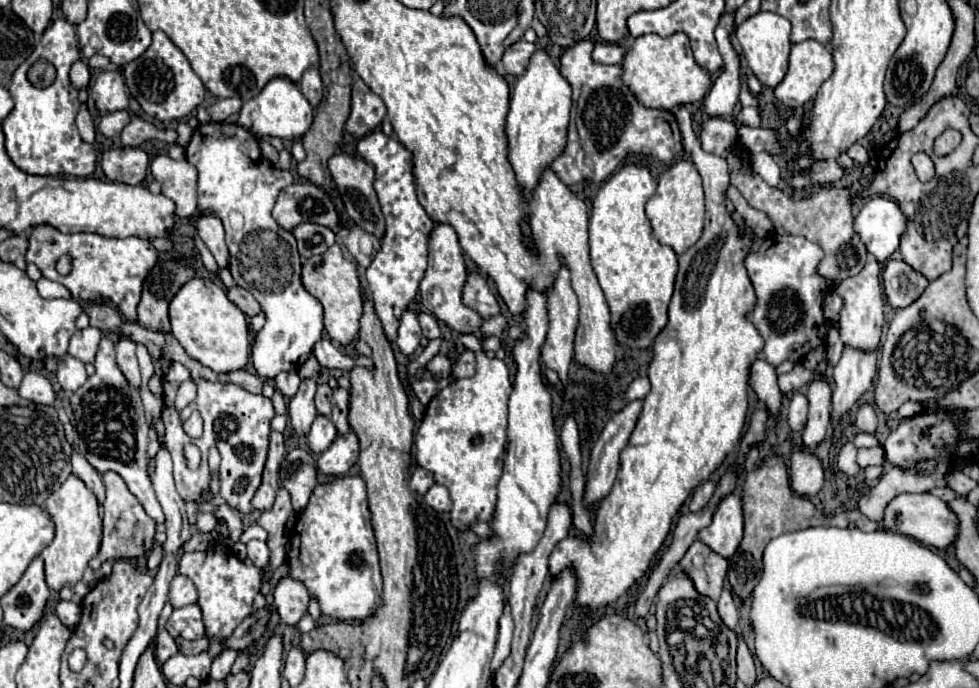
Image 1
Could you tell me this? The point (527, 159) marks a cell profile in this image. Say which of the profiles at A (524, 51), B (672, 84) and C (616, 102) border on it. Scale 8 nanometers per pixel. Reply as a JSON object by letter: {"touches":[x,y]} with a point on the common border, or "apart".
{"A":{"touches":[527,62]},"B":"apart","C":{"touches":[566,80]}}

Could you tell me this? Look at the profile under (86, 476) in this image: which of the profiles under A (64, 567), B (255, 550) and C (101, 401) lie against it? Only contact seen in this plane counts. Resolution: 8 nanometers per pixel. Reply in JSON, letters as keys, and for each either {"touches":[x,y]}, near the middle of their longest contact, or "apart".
{"A":{"touches":[88,488]},"B":"apart","C":{"touches":[88,461]}}

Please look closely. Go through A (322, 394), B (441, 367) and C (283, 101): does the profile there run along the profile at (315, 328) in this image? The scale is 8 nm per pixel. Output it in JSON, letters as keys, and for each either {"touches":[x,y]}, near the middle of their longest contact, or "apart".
{"A":"apart","B":"apart","C":{"touches":[249,130]}}

